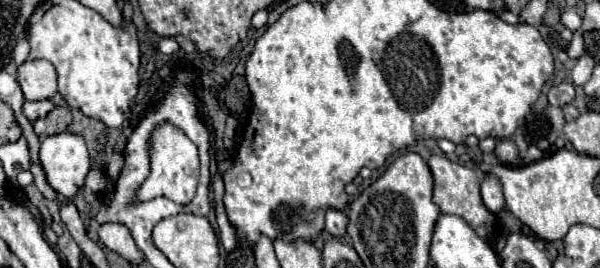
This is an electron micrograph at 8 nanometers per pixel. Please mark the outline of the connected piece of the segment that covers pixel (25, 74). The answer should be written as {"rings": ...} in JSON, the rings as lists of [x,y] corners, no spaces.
{"rings":[[[26,61],[18,67],[18,83],[26,101],[50,99],[56,91],[56,69],[50,61]]]}

